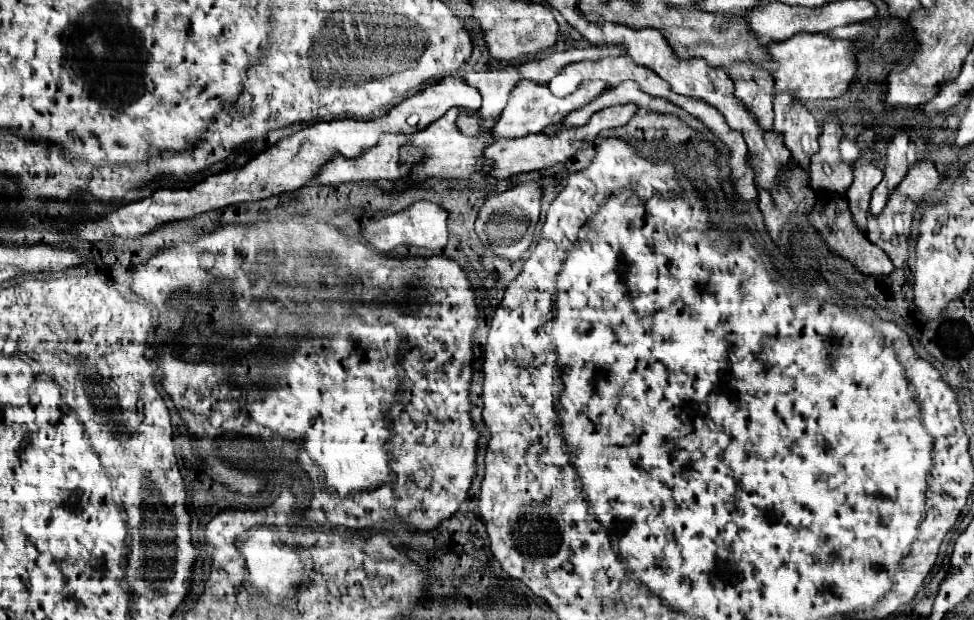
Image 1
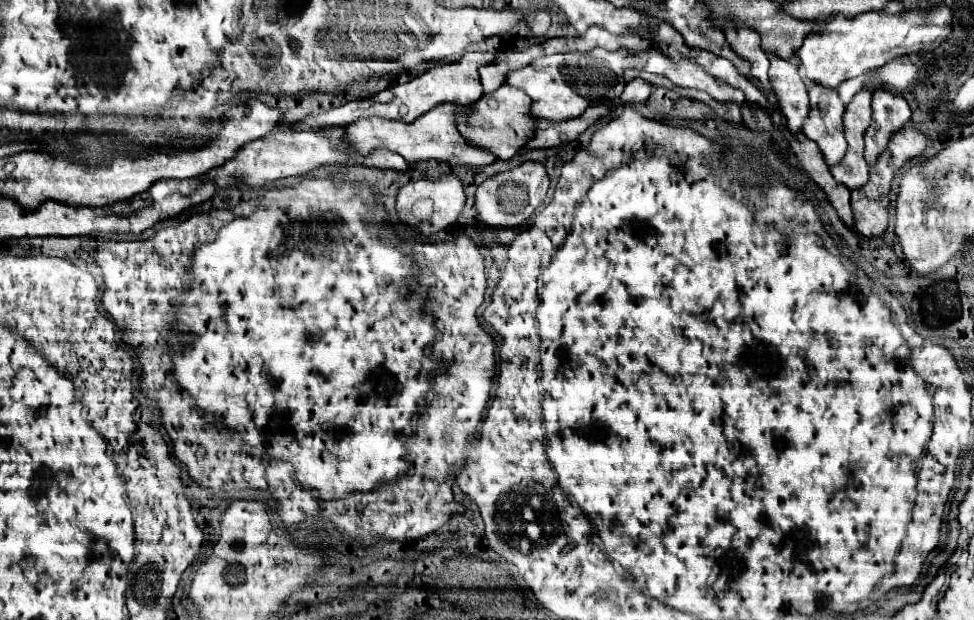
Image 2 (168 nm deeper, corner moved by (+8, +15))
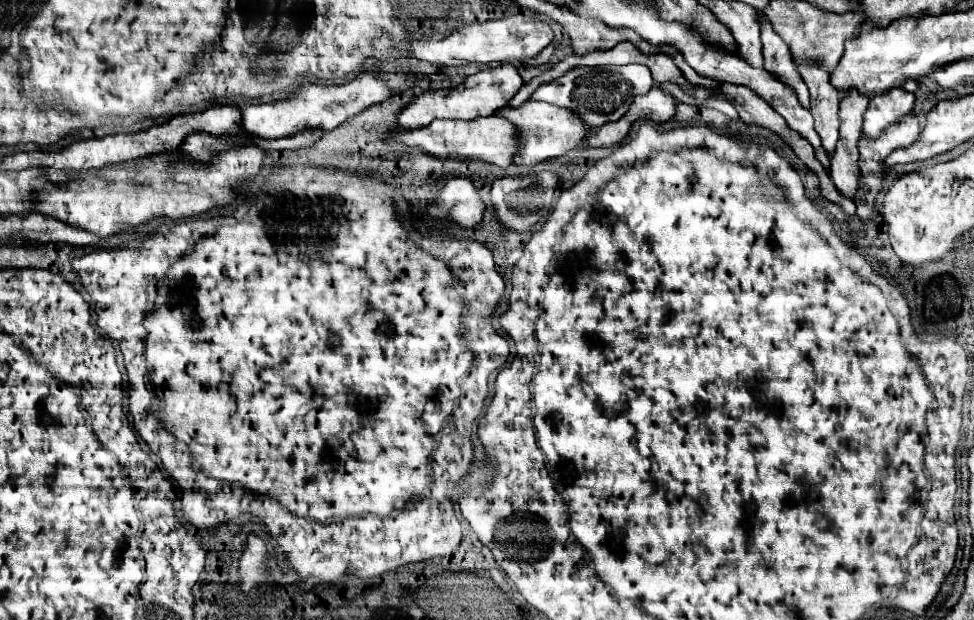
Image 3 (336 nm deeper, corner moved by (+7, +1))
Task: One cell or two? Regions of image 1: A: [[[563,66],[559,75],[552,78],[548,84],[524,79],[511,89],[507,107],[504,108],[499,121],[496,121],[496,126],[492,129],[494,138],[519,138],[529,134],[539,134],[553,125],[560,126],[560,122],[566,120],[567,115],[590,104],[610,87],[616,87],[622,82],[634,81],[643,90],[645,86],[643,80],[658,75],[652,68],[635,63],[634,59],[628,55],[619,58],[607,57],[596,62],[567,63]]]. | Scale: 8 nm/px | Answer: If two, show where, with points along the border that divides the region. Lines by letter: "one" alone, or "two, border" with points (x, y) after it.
A: two, border (548, 84), (549, 90), (558, 97), (571, 93), (584, 80), (602, 80), (609, 87)

